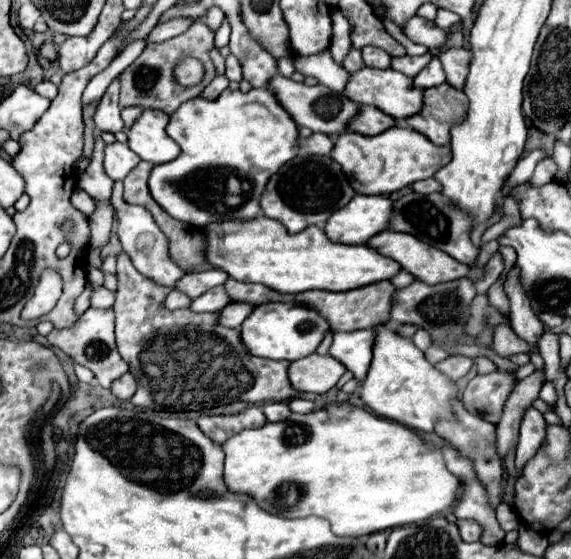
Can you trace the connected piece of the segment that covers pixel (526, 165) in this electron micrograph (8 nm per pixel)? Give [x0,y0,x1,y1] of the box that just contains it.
[503,150,547,196]

